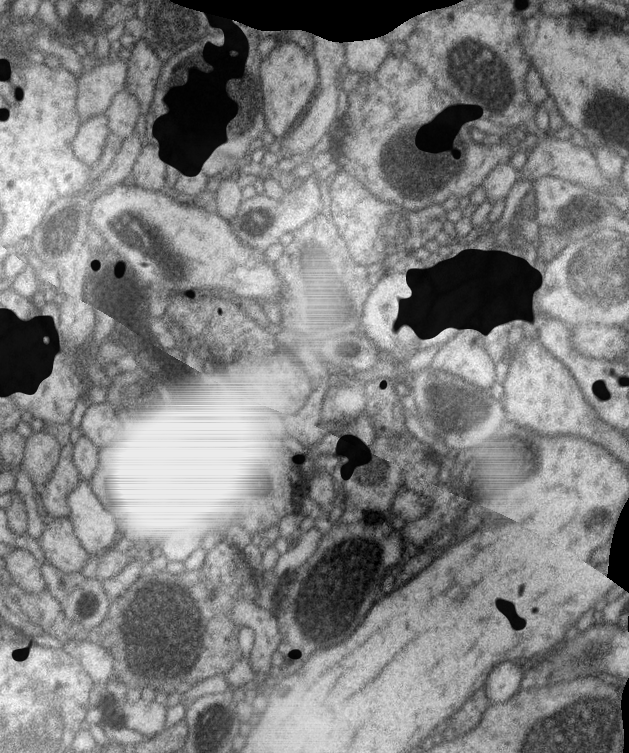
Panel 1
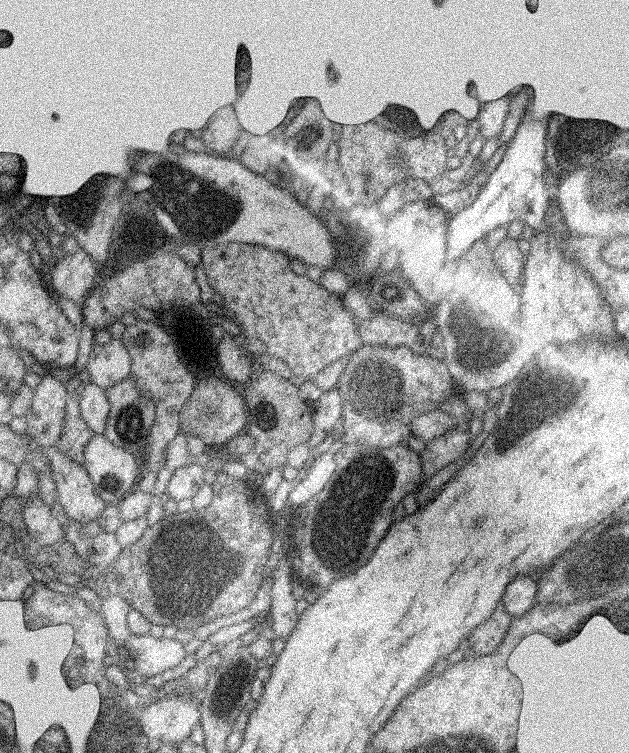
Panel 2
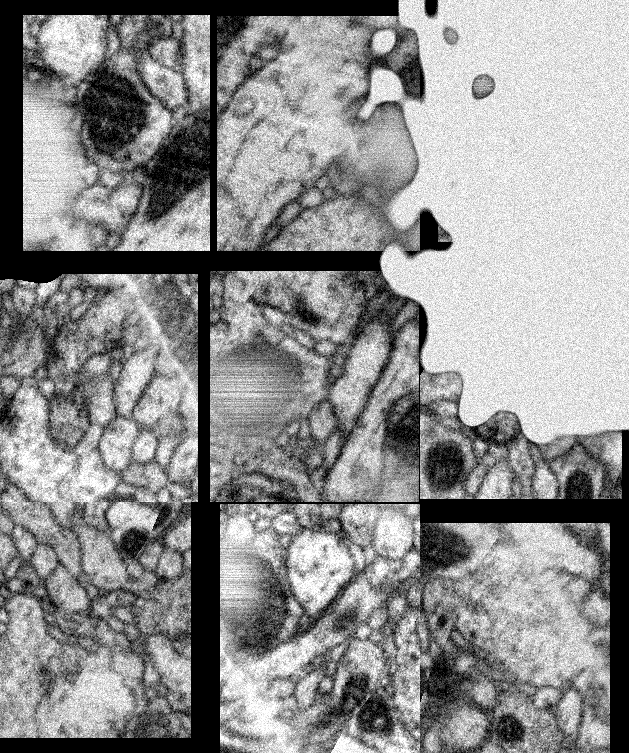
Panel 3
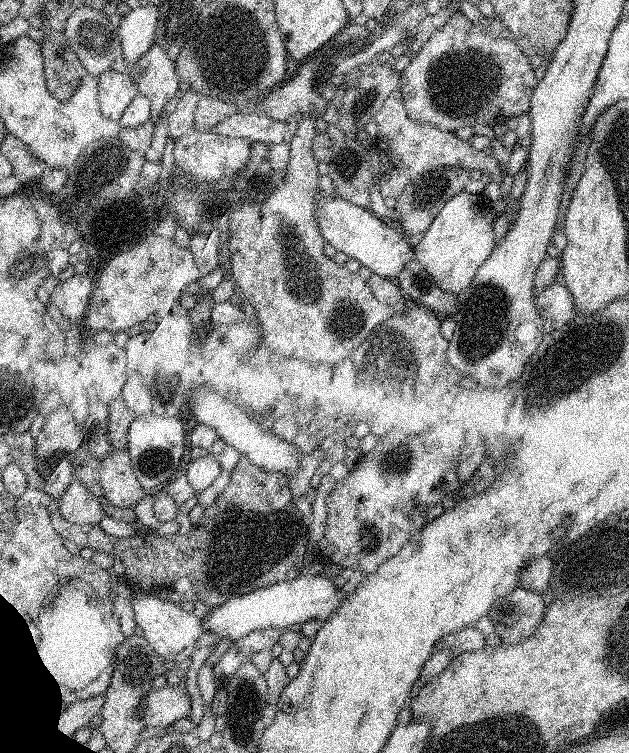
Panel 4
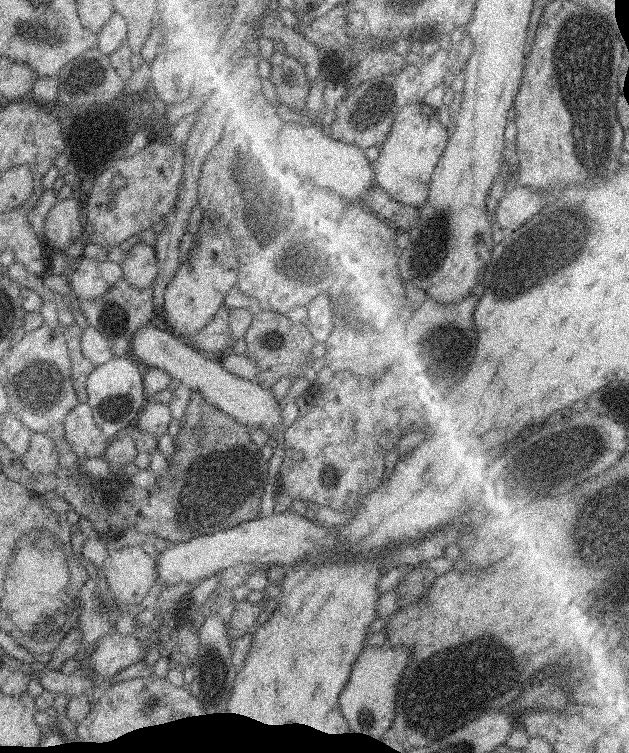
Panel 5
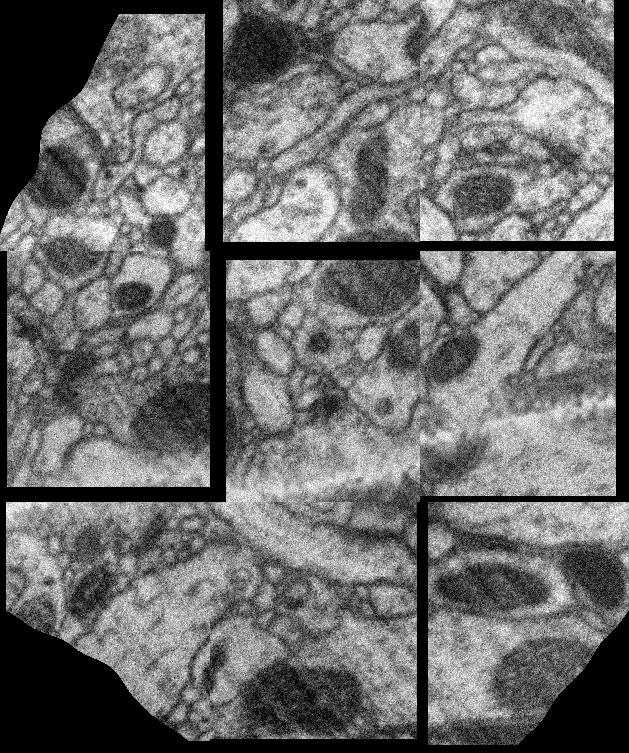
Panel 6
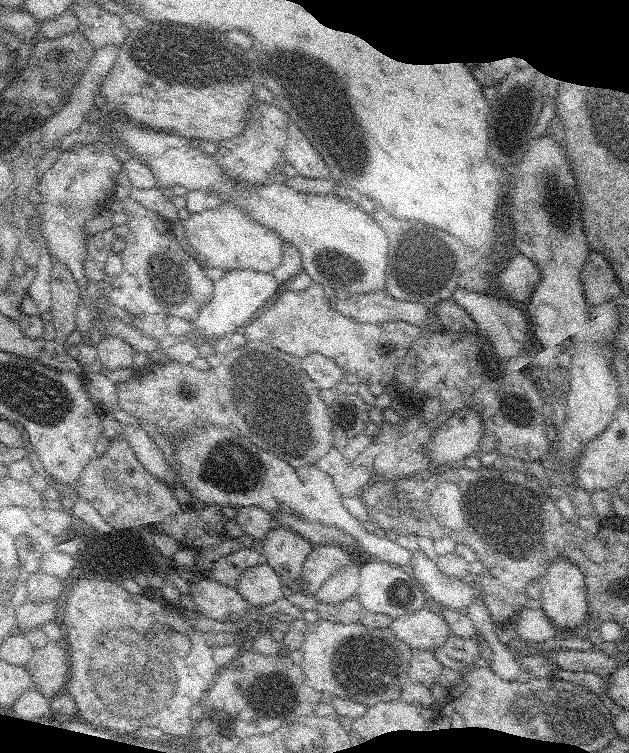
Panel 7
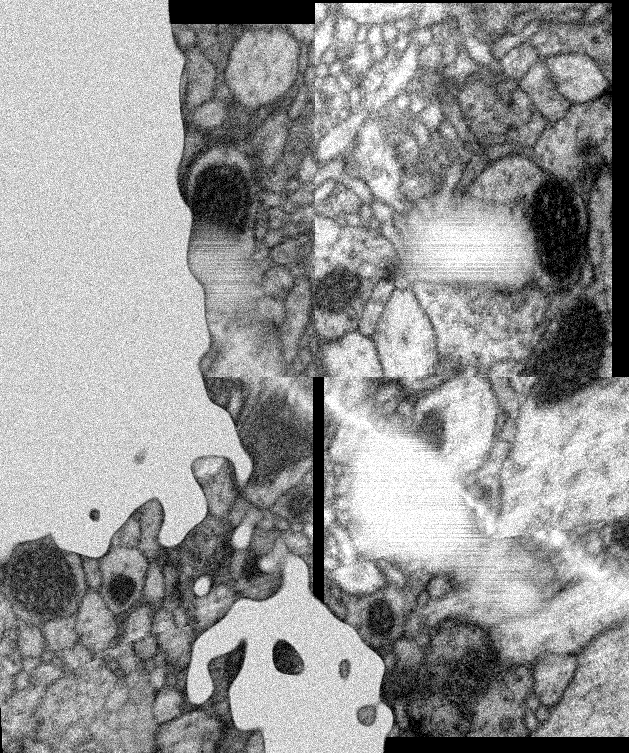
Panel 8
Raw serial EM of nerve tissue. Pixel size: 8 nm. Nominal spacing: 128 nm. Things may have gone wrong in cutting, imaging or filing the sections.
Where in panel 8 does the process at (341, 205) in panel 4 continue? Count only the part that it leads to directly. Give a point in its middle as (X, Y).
(354, 362)

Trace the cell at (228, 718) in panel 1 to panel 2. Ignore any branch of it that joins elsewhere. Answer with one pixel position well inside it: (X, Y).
(228, 690)

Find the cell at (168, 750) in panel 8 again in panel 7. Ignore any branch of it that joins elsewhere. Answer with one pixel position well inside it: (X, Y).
(564, 599)

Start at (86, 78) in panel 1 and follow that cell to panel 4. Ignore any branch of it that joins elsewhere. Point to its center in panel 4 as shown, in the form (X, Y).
(138, 32)

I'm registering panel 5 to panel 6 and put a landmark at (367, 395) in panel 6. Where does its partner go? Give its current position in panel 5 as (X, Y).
(349, 363)

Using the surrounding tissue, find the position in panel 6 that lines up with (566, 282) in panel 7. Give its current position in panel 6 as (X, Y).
(399, 571)

